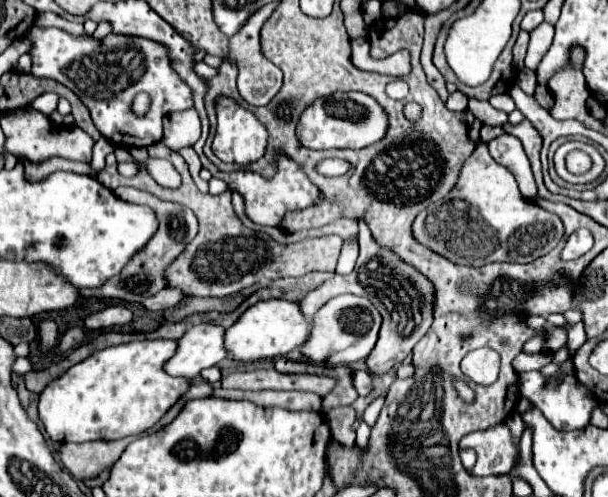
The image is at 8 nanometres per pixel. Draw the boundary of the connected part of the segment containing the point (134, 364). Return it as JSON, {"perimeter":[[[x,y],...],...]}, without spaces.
{"perimeter":[[[175,340],[129,342],[99,350],[87,360],[71,366],[65,374],[59,376],[59,380],[49,382],[45,390],[39,394],[39,418],[45,424],[49,438],[55,442],[117,440],[129,434],[141,434],[153,424],[157,424],[163,418],[163,414],[173,406],[173,400],[177,400],[177,396],[183,396],[189,388],[189,380],[173,378],[163,370],[163,362],[169,356],[173,356],[175,348],[177,348]]]}

